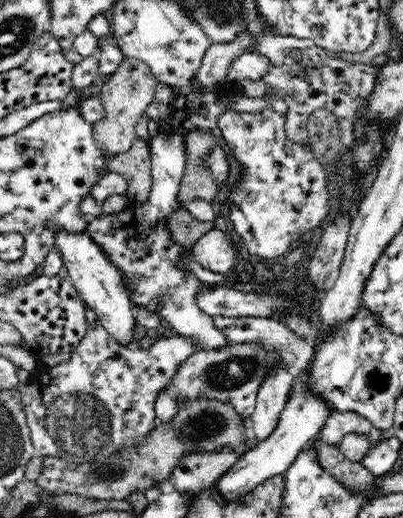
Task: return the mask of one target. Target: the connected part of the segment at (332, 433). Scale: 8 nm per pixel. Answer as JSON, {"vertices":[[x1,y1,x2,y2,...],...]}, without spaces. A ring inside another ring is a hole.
{"vertices":[[333,413,329,419,326,419,325,426,320,432,319,439,326,445,335,445,340,447,341,441,345,435,357,433,358,435,368,435,373,429,369,421,359,413,339,414]]}

